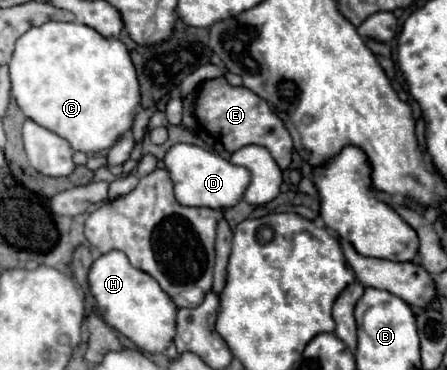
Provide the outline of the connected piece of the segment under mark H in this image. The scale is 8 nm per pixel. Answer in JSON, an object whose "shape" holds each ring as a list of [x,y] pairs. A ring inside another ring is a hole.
{"shape":[[[123,252],[99,256],[89,272],[91,292],[101,308],[103,320],[127,336],[137,348],[149,354],[161,354],[169,348],[177,334],[177,306],[149,274],[133,268]]]}

